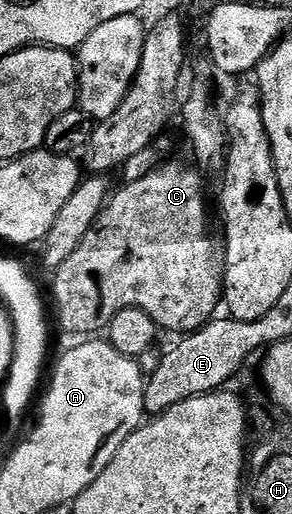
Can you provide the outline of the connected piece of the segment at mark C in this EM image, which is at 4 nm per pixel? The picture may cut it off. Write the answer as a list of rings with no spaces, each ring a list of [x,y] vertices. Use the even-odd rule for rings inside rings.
[[[167,163],[155,170],[154,173],[145,175],[145,179],[137,179],[136,181],[127,181],[124,189],[114,190],[113,196],[108,200],[107,204],[99,213],[99,217],[95,220],[95,224],[91,226],[91,230],[85,235],[85,239],[81,239],[81,243],[77,247],[77,251],[73,251],[73,255],[69,255],[69,259],[65,259],[65,263],[61,263],[59,269],[54,270],[55,286],[52,287],[51,293],[55,296],[55,317],[59,320],[59,325],[67,333],[87,333],[83,335],[95,335],[98,331],[106,330],[107,324],[113,319],[113,315],[117,315],[117,311],[122,309],[140,309],[145,311],[145,315],[149,315],[149,319],[153,319],[160,330],[171,333],[179,333],[175,335],[186,335],[188,333],[196,333],[202,325],[206,325],[208,321],[216,316],[215,308],[220,308],[221,298],[223,295],[223,270],[225,268],[225,253],[213,238],[207,234],[207,201],[203,198],[203,181],[198,168],[186,169],[183,165],[175,165],[176,163]]]

